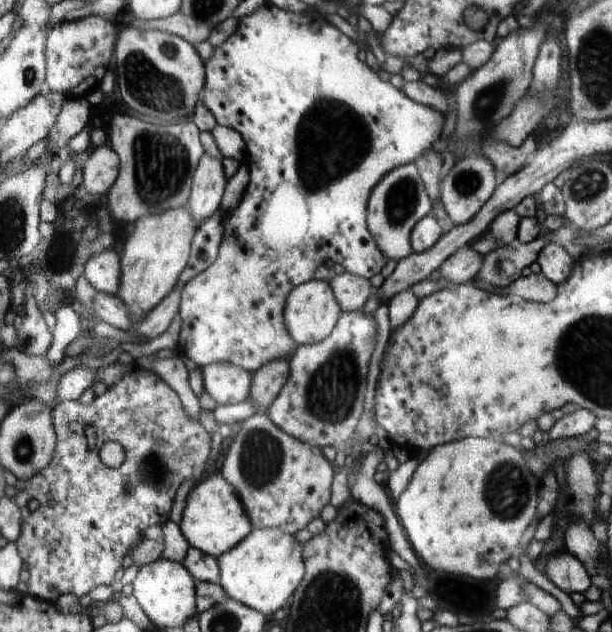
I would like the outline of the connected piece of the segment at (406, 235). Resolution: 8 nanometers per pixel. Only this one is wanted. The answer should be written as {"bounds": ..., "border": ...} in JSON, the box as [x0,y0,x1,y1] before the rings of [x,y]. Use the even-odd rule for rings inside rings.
{"bounds":[368,163,432,261],"border":[[[414,163],[396,167],[396,171],[388,171],[388,175],[376,183],[376,191],[372,191],[372,199],[368,203],[368,227],[372,229],[376,245],[386,259],[400,261],[412,253],[412,229],[426,215],[432,215],[432,201],[428,199],[428,191]]]}

